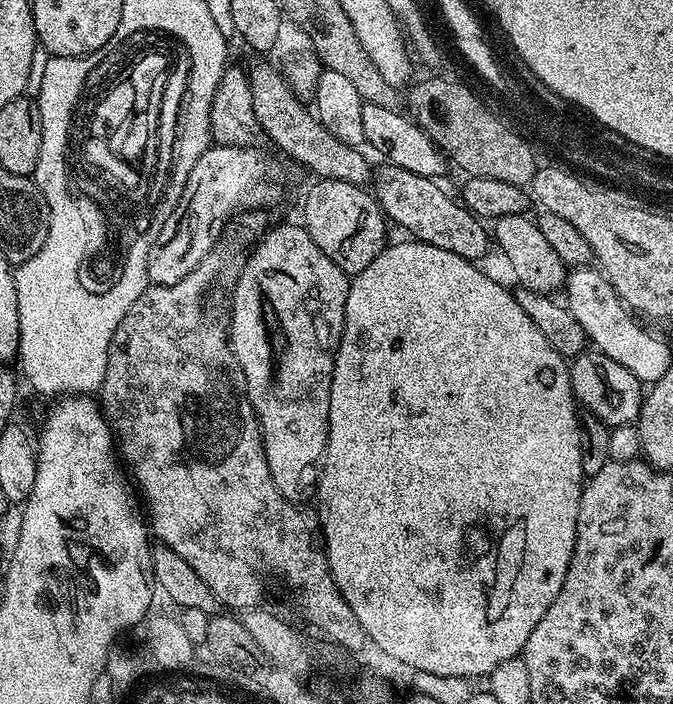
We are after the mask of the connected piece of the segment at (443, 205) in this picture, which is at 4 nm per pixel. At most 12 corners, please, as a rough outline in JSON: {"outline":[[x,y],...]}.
{"outline":[[389,163],[374,195],[409,237],[480,262],[485,221]]}

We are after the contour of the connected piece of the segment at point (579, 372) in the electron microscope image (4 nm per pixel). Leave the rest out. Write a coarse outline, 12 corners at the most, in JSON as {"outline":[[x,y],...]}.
{"outline":[[614,358],[571,361],[572,395],[606,425],[640,419],[642,381]]}

